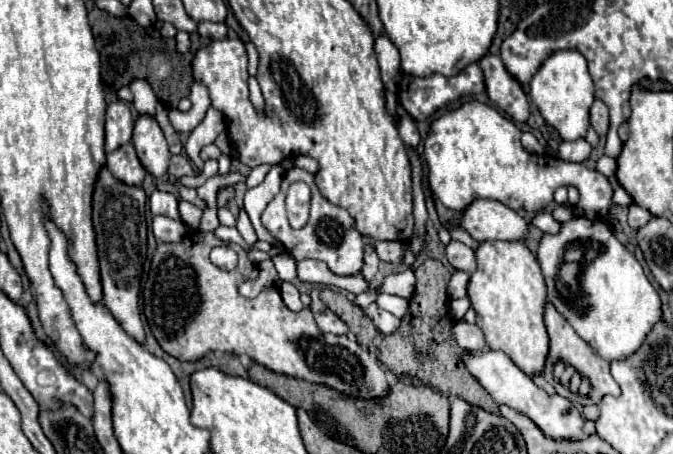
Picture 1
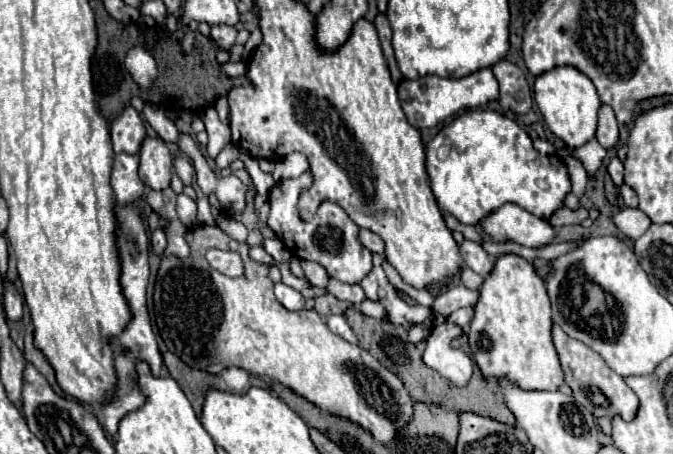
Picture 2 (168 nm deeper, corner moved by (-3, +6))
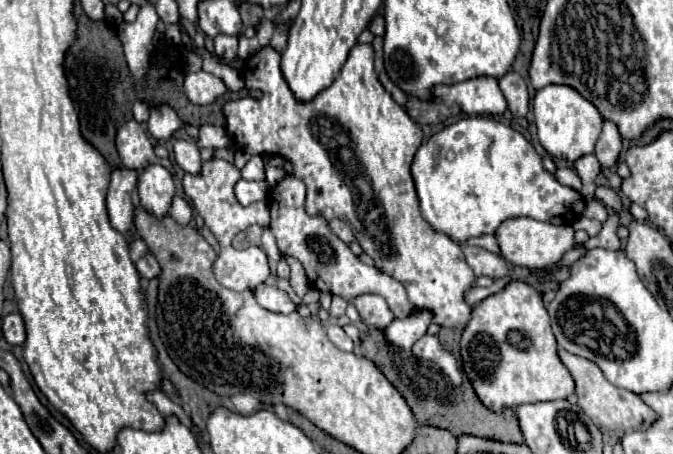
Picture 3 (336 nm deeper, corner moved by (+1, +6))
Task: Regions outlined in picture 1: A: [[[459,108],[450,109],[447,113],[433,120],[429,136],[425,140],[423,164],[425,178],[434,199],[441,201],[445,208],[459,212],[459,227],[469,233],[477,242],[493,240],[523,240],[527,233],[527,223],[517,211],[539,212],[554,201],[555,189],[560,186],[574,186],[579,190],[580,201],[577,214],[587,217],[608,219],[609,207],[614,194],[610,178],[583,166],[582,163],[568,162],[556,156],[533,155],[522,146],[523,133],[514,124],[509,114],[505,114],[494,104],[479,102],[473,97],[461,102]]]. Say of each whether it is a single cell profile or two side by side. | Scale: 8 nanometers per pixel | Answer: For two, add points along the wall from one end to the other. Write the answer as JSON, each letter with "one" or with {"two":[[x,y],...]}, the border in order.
{"A":{"two":[[516,211],[496,199],[477,197],[459,212]]}}

